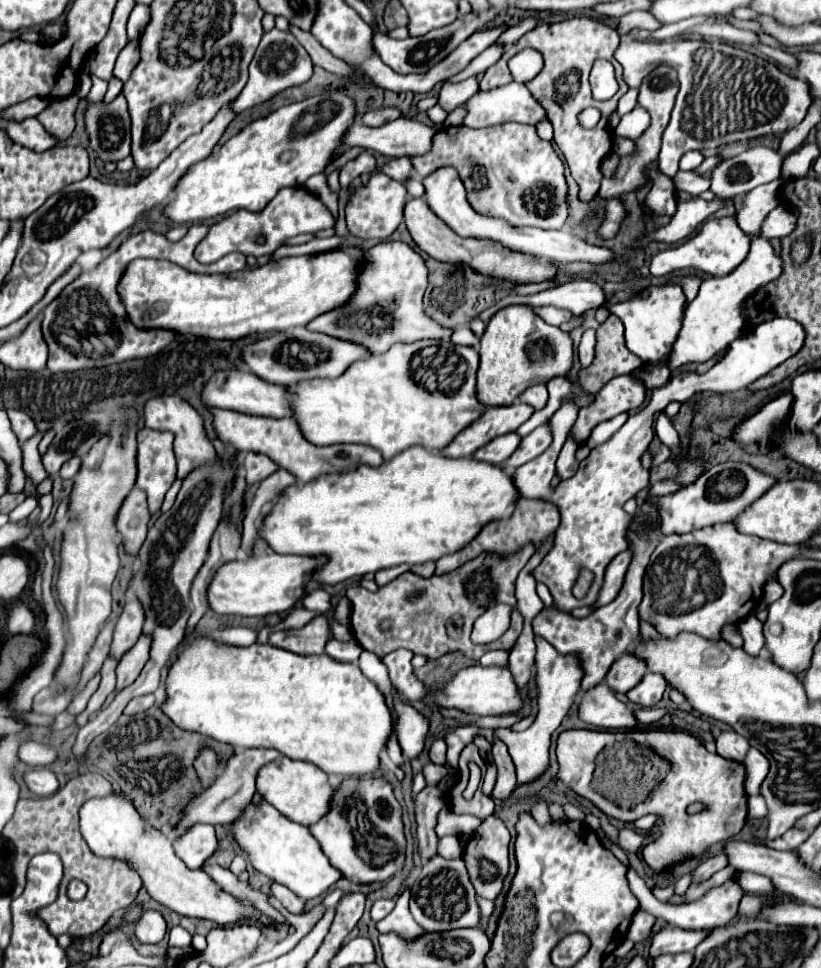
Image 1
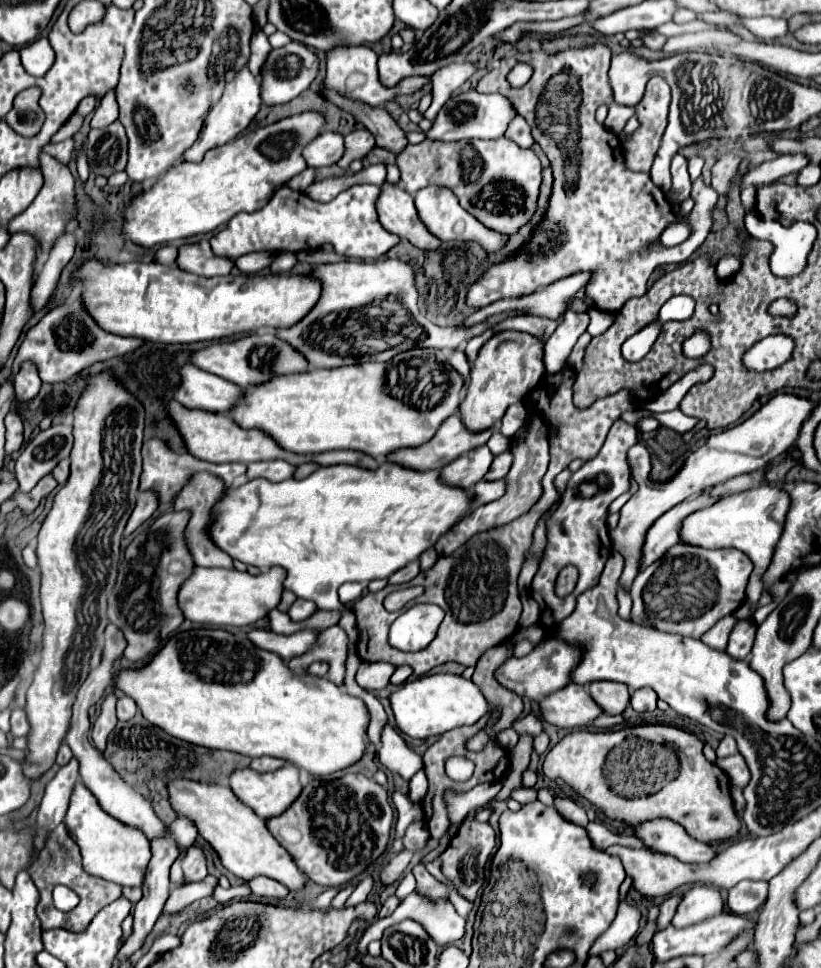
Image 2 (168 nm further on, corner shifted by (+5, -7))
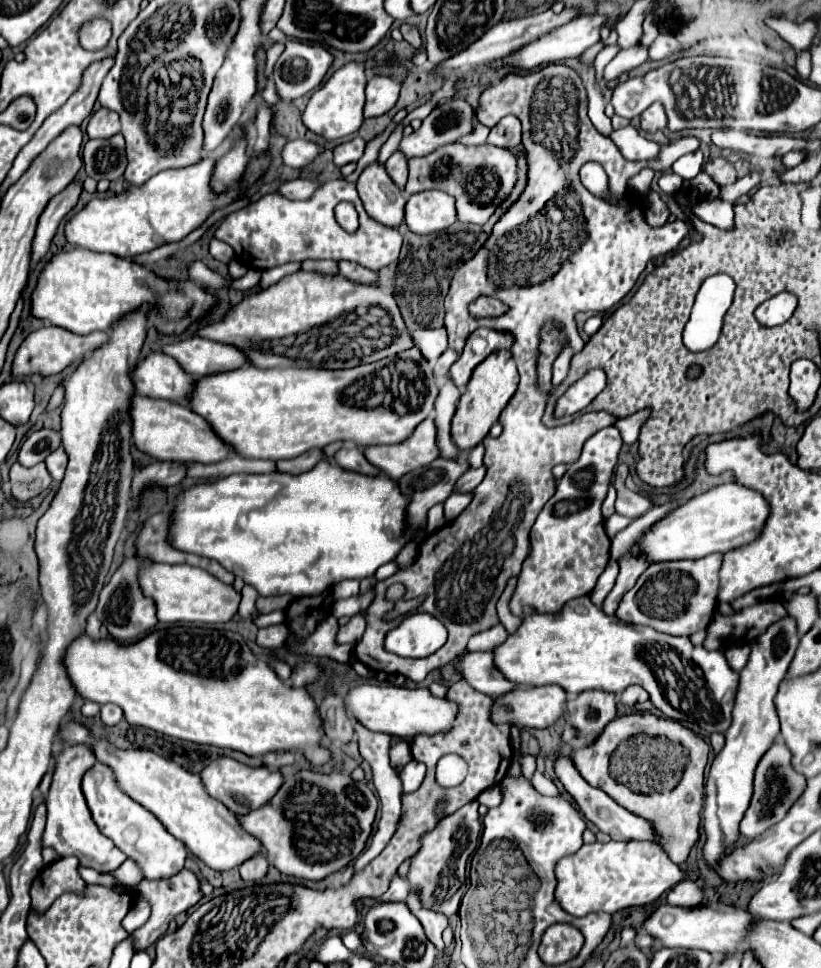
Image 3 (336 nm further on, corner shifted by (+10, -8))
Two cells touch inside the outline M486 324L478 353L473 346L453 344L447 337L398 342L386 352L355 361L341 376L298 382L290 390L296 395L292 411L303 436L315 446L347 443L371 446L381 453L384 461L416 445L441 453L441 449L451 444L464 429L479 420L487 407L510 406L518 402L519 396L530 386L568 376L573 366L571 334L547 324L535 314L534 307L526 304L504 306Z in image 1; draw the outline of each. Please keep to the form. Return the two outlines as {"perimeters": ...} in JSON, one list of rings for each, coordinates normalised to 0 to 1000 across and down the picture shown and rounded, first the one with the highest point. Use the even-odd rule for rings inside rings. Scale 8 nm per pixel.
{"perimeters":[[[[621,314],[603,322],[603,325],[592,333],[591,342],[585,347],[583,380],[580,385],[581,412],[593,420],[621,419],[631,415],[632,409],[642,401],[653,397],[665,397],[680,390],[691,389],[698,378],[698,351],[694,343],[685,339],[669,336],[661,329],[654,326],[650,317],[641,314]]],[[[548,349],[510,350],[477,355],[470,364],[432,373],[415,388],[406,392],[382,392],[353,400],[361,410],[356,418],[369,450],[384,461],[402,459],[442,459],[460,465],[468,476],[476,475],[501,461],[536,467],[565,443],[572,442],[593,425],[593,418],[581,412],[580,385],[583,365],[576,357],[552,355]]]]}

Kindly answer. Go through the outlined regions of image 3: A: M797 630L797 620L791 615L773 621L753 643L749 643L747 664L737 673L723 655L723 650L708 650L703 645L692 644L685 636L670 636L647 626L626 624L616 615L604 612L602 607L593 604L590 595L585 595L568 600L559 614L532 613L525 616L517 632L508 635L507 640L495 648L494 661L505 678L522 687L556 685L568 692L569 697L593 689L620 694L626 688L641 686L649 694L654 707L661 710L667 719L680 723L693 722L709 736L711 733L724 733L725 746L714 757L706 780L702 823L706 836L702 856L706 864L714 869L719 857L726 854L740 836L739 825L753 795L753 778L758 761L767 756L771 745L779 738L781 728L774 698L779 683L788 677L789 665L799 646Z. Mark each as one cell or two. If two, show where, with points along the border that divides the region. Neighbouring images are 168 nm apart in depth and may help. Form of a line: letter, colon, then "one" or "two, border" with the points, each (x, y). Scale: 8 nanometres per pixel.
A: two, border (738, 673), (738, 687), (731, 713), (732, 719), (724, 733)

